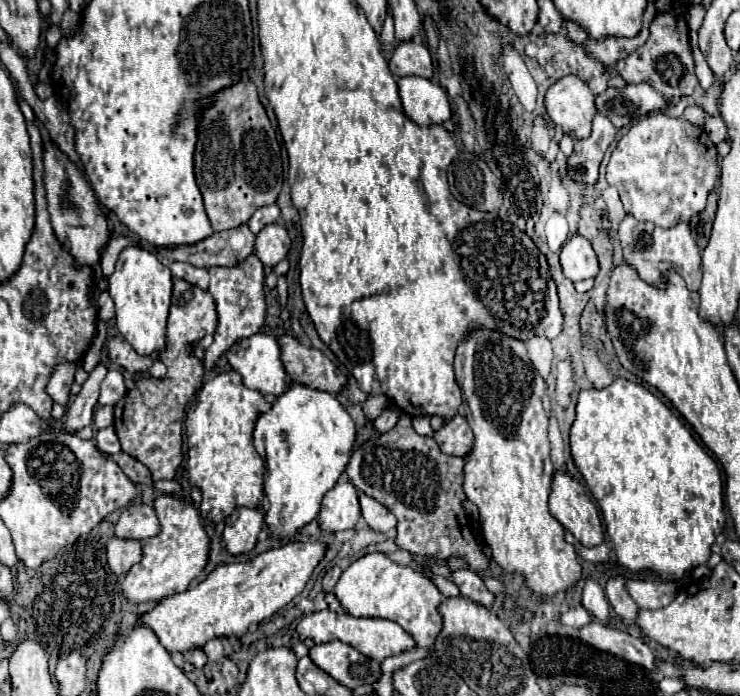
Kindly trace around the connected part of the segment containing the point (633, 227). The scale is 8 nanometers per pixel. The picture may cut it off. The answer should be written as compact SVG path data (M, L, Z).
M625 216L617 228L617 234L619 234L619 244L621 244L621 258L625 264L629 264L637 276L655 286L655 288L665 288L665 274L669 270L677 272L687 288L691 292L697 292L699 290L699 284L701 284L701 254L699 254L699 248L691 236L691 230L685 222L665 230L665 228L659 228L651 222L637 222L633 216Z

